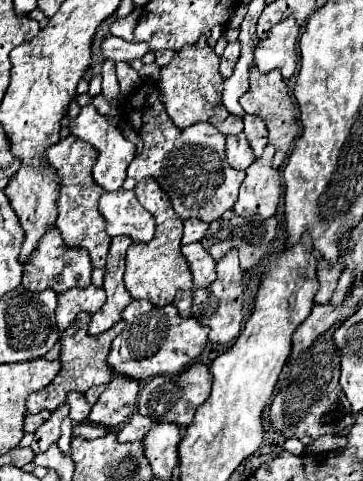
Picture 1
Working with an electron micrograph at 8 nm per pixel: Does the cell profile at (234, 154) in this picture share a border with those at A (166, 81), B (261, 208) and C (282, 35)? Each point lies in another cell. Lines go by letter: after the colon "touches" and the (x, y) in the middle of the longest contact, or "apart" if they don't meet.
A: touches (234, 134)
B: touches (250, 165)
C: apart

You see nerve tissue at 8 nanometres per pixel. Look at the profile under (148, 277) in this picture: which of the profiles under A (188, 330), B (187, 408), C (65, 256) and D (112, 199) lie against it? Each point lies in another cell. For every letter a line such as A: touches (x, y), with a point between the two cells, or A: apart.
A: touches (152, 302)
B: apart
C: apart
D: touches (150, 213)

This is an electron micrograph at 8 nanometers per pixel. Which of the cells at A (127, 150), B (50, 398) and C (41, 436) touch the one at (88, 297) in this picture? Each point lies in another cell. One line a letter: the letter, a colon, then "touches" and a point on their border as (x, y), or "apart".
A: apart
B: touches (75, 317)
C: apart

